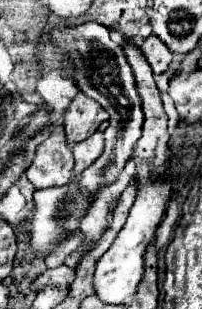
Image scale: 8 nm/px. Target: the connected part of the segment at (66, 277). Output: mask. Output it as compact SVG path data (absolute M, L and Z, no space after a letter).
M60 265L56 269L46 269L40 277L36 277L34 287L36 287L36 291L40 291L46 285L64 285L64 287L68 287L72 281L74 281L74 271L66 265Z

